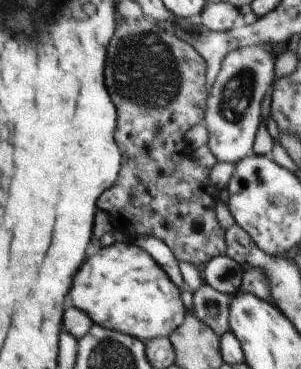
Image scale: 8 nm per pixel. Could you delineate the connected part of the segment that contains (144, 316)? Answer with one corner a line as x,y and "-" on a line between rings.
130,240
116,241
84,260
72,282
72,302
96,324
144,343
158,336
169,337
186,316
179,288
145,250

